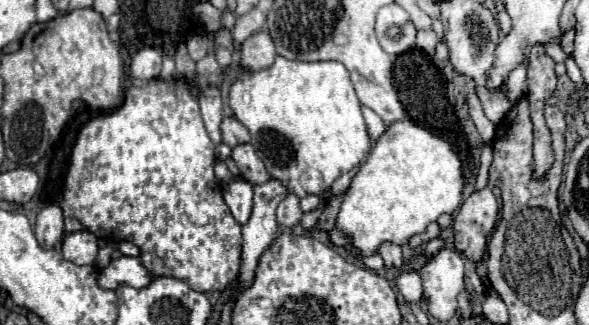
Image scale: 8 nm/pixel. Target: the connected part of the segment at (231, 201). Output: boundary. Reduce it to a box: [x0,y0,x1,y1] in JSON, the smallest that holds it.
[224,178,252,226]

